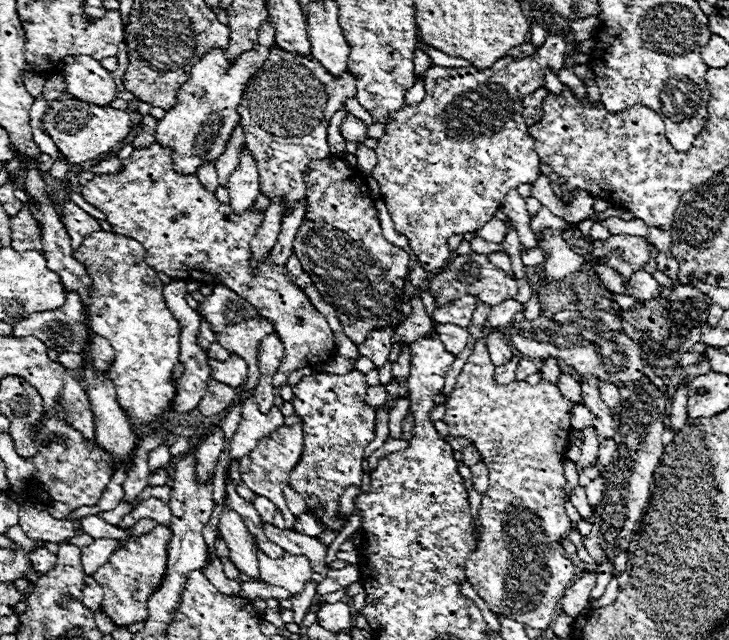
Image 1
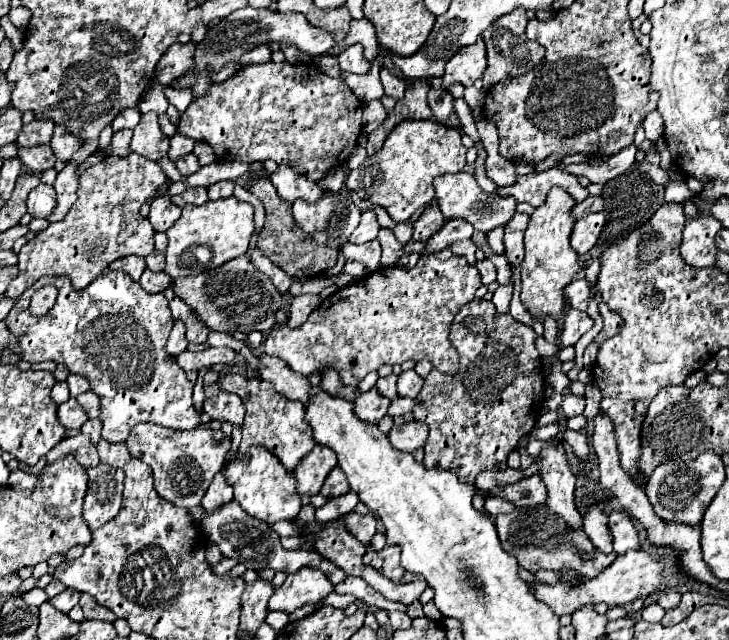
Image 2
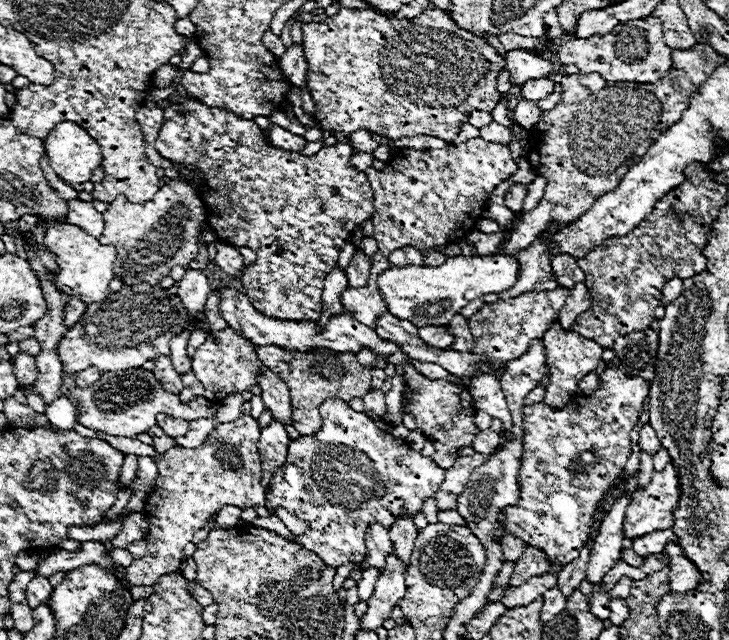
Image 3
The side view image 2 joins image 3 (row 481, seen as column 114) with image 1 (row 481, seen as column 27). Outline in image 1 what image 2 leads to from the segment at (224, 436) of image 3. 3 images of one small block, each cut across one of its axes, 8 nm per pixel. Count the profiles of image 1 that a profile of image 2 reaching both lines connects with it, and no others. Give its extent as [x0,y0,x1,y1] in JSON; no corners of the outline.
[240,424,304,529]

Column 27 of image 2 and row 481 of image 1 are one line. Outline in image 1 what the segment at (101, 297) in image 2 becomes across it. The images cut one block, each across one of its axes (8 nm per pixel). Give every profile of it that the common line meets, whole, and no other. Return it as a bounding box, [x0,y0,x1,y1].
[290,370,376,538]

